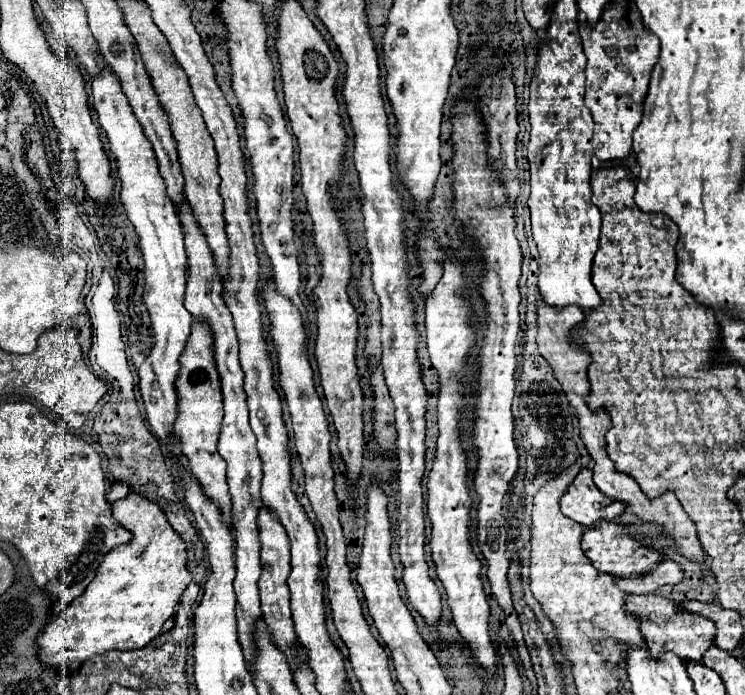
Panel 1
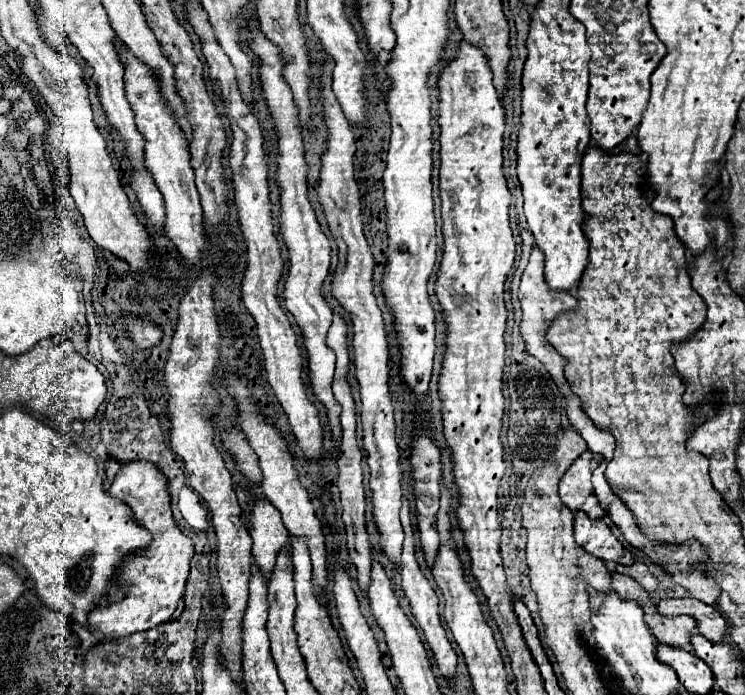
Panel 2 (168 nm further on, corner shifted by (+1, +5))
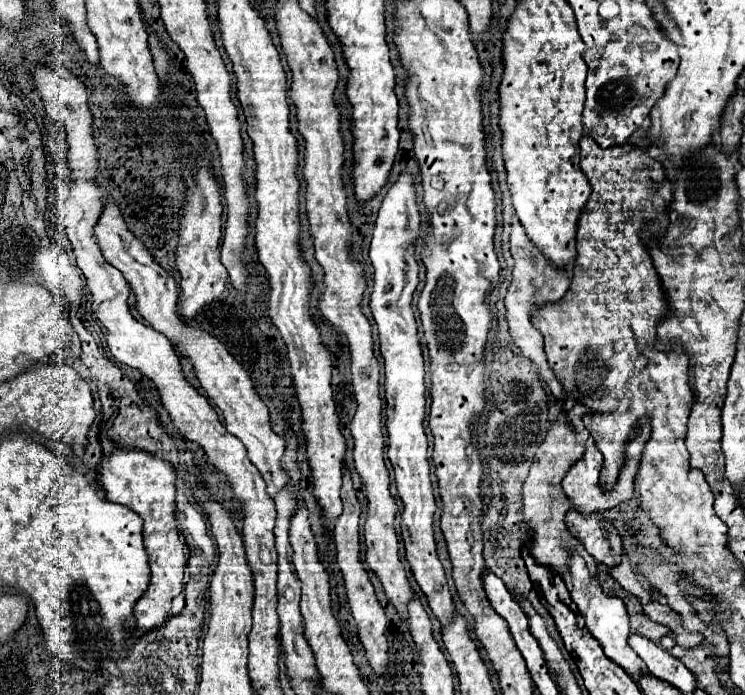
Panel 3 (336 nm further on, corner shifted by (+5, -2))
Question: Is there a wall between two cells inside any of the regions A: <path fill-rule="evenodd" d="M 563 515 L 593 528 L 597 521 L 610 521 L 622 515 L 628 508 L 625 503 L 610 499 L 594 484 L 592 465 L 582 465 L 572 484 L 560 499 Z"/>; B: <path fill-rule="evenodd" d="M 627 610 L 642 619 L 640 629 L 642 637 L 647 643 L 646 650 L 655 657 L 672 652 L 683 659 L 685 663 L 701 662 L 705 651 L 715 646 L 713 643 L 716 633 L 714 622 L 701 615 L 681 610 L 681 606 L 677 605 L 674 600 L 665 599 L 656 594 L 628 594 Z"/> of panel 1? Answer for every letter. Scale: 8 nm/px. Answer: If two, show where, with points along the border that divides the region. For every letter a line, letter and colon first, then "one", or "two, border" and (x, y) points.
A: one
B: one

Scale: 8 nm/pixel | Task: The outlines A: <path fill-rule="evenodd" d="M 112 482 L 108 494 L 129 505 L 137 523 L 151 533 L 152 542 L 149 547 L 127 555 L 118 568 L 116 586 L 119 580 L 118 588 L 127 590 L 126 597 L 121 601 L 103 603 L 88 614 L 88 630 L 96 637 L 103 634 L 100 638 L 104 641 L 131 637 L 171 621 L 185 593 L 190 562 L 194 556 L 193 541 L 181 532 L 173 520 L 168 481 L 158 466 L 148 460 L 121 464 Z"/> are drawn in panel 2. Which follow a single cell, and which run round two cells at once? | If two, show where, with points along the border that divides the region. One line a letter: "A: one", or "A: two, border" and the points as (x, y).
A: one

